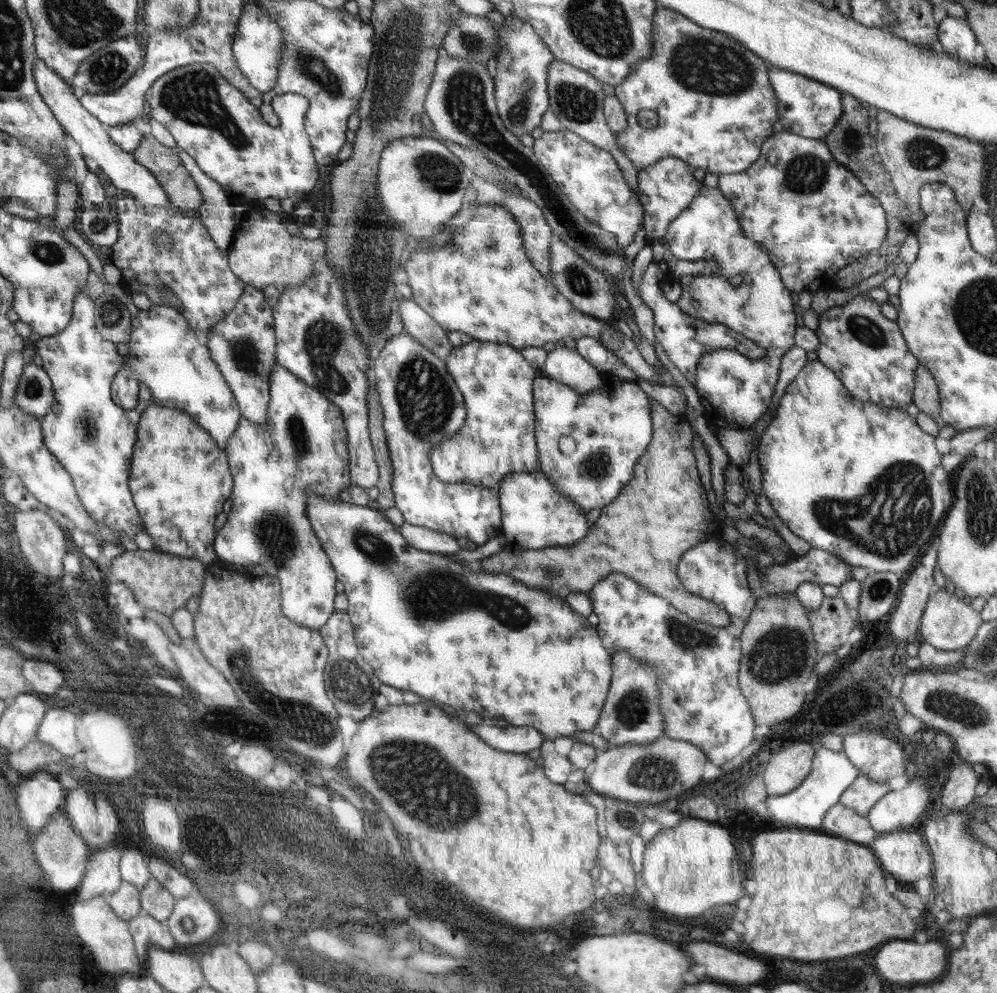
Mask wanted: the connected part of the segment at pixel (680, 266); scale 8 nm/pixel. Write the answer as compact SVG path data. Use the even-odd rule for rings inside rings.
M676 156L660 159L650 167L638 170L638 194L645 205L645 244L653 250L653 262L659 264L665 274L674 274L687 279L691 276L708 276L712 272L719 272L721 268L714 261L692 262L680 260L670 252L665 234L669 231L669 225L682 212L689 208L693 199L696 199L701 190L702 183L693 175L693 167L686 164L685 160L680 160Z

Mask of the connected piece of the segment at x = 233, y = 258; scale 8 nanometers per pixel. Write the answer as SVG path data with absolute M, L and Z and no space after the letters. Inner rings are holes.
M252 209L237 224L232 244L227 251L229 267L246 285L264 291L273 284L281 295L287 288L297 286L310 278L317 260L325 255L326 245L321 237L312 240L292 236L286 230L282 216L276 212L255 212Z

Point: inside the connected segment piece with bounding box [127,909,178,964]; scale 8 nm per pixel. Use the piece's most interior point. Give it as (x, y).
(147, 931)

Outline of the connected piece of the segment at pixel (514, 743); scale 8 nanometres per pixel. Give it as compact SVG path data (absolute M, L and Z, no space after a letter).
M483 720L480 724L469 724L486 744L492 745L502 752L527 754L530 750L540 748L545 737L537 728L508 725L507 727L494 726L490 721Z

